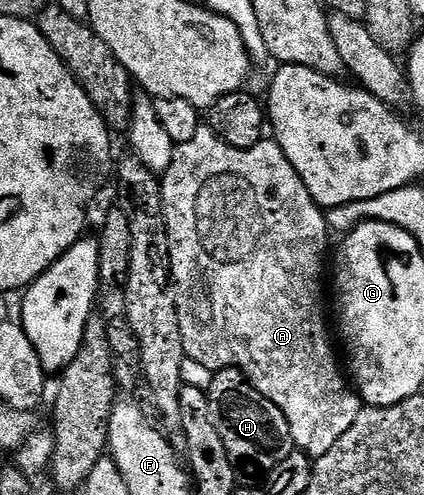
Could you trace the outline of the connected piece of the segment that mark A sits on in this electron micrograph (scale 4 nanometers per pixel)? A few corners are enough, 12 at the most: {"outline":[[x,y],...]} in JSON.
{"outline":[[272,138],[160,176],[183,349],[327,453],[363,410],[325,211]]}

